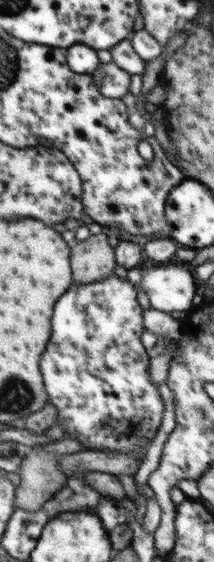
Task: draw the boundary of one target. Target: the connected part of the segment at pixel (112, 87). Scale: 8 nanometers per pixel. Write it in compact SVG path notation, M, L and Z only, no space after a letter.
M112 61L109 63L100 62L92 76L105 97L120 100L123 95L130 92L131 74Z

